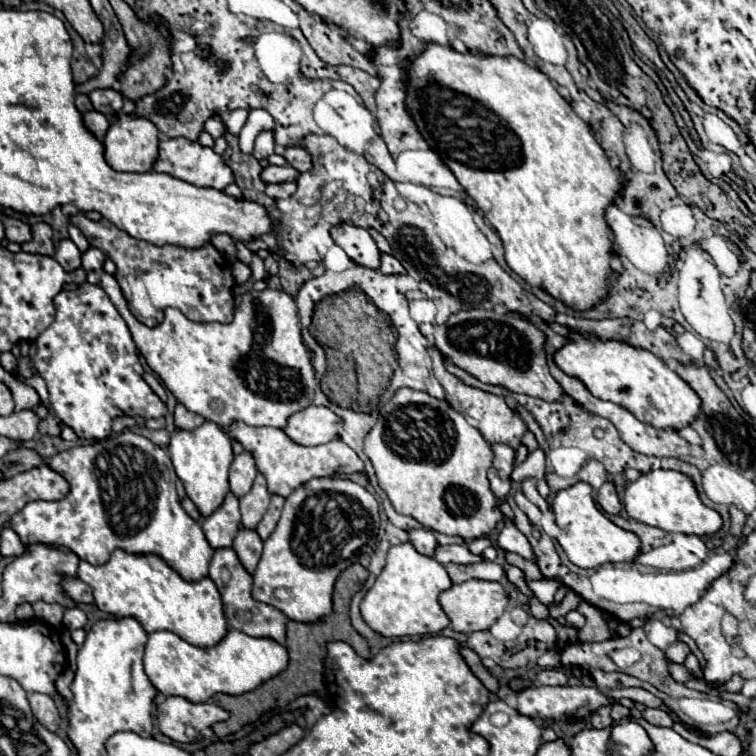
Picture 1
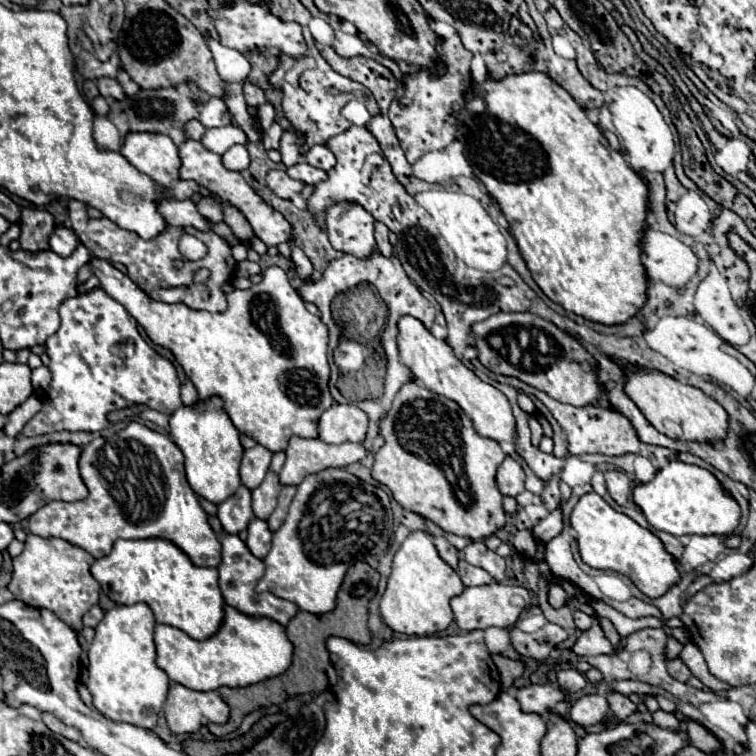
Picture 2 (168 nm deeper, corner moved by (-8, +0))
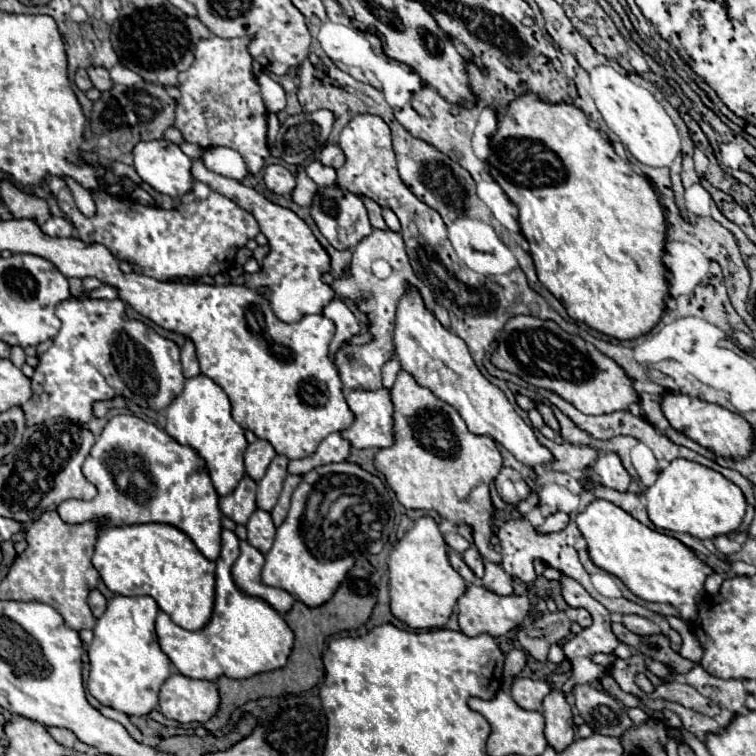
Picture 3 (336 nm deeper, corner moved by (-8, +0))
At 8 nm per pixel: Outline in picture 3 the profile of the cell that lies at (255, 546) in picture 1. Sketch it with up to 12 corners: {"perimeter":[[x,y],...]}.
{"perimeter":[[267,511],[247,523],[247,541],[265,555],[275,539]]}

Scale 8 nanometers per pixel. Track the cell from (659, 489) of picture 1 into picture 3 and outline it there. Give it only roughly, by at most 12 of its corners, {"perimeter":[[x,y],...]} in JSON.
{"perimeter":[[675,459],[645,491],[657,529],[737,531],[745,497],[721,473]]}

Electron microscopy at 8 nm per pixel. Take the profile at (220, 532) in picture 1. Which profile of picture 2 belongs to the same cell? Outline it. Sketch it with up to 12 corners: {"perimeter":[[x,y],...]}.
{"perimeter":[[241,485],[219,505],[225,533],[247,529],[253,519],[251,491]]}

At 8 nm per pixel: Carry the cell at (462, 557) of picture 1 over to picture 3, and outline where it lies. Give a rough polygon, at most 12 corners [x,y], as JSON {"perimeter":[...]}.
{"perimeter":[[485,563],[483,587],[511,595],[511,577],[499,563]]}

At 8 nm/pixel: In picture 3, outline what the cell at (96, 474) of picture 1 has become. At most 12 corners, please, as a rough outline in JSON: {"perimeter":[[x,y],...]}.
{"perimeter":[[113,417],[83,463],[69,525],[165,523],[215,561],[219,497],[199,455]]}

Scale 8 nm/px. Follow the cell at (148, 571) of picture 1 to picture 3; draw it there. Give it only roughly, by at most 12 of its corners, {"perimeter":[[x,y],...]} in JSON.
{"perimeter":[[163,523],[109,527],[93,567],[173,623],[209,623],[216,563]]}

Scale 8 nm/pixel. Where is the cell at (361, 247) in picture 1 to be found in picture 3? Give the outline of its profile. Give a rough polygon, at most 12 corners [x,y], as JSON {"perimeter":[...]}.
{"perimeter":[[315,195],[311,217],[339,251],[373,231],[361,197]]}

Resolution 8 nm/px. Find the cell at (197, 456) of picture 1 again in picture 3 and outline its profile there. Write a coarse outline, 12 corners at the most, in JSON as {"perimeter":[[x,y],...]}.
{"perimeter":[[185,379],[165,431],[191,447],[219,497],[243,479],[243,429],[225,391]]}

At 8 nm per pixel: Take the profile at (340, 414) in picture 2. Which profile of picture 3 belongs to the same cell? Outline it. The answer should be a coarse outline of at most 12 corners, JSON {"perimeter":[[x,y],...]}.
{"perimeter":[[387,389],[347,391],[353,447],[391,447]]}

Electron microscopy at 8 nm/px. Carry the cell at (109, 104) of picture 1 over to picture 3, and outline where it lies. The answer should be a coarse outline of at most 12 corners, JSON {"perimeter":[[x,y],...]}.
{"perimeter":[[89,67],[89,77],[99,91],[113,87],[107,69]]}

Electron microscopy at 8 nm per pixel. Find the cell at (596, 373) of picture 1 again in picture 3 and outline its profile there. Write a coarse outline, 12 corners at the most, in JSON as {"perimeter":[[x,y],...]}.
{"perimeter":[[665,393],[671,427],[721,457],[745,457],[753,429],[721,405]]}

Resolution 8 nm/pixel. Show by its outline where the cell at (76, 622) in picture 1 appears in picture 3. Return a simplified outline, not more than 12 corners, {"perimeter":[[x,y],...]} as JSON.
{"perimeter":[[97,589],[89,593],[95,619],[105,613],[107,601]]}

